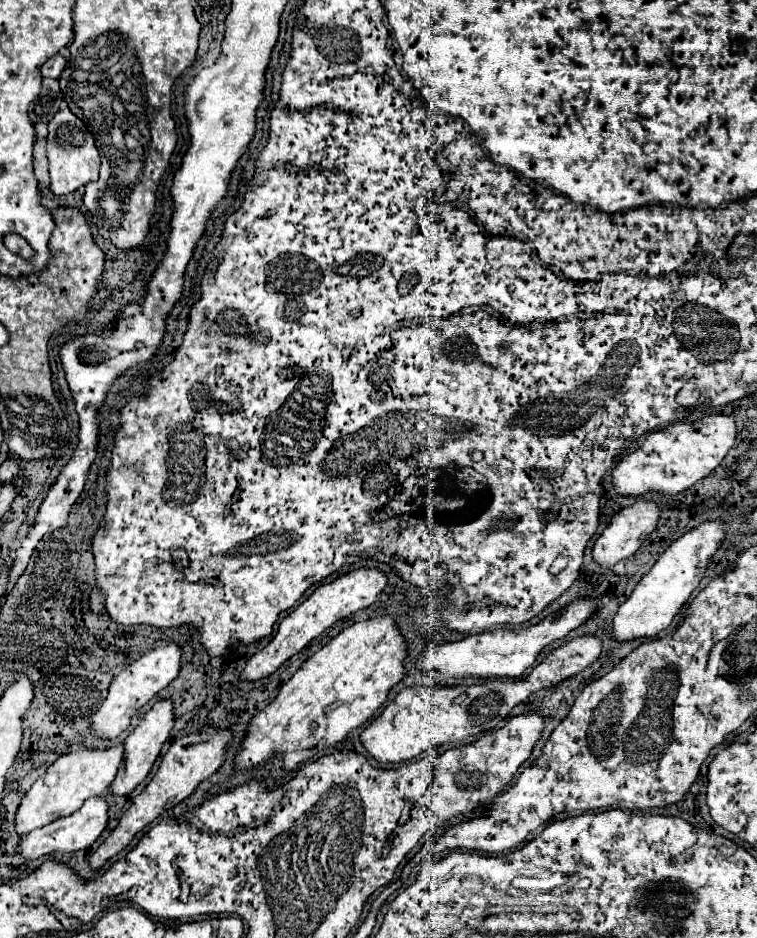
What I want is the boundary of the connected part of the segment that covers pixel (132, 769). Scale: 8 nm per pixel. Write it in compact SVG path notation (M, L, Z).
M166 698L166 700L158 700L152 710L140 720L140 724L136 726L136 730L126 738L126 752L124 752L124 764L120 766L118 770L118 776L116 780L112 782L112 790L114 794L120 794L120 796L126 796L130 794L152 770L162 746L166 740L170 740L170 732L174 728L174 722L176 722L176 712L174 712L174 706L172 706L172 700Z

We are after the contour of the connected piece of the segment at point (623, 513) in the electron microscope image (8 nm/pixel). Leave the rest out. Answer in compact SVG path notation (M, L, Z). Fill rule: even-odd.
M638 500L632 506L624 506L620 512L616 512L616 516L608 524L608 528L596 540L594 560L604 568L612 568L616 562L632 556L642 546L642 542L656 530L658 520L660 520L660 504L656 504L652 500Z

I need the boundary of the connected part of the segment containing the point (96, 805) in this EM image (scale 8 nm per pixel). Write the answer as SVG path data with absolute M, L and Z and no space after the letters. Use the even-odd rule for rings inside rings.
M94 796L94 798L86 800L84 806L80 810L76 810L74 814L70 814L66 818L58 818L52 824L46 824L38 830L26 834L20 842L22 846L18 850L18 856L12 860L12 866L26 864L28 860L36 860L40 856L52 854L52 852L76 852L76 850L82 850L82 848L90 848L108 824L108 810L110 810L110 804L104 798Z

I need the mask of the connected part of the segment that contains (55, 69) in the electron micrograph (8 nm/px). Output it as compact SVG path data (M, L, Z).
M54 54L52 58L48 58L48 62L42 66L42 76L50 76L50 78L60 78L62 70L66 66L66 58L60 54Z

